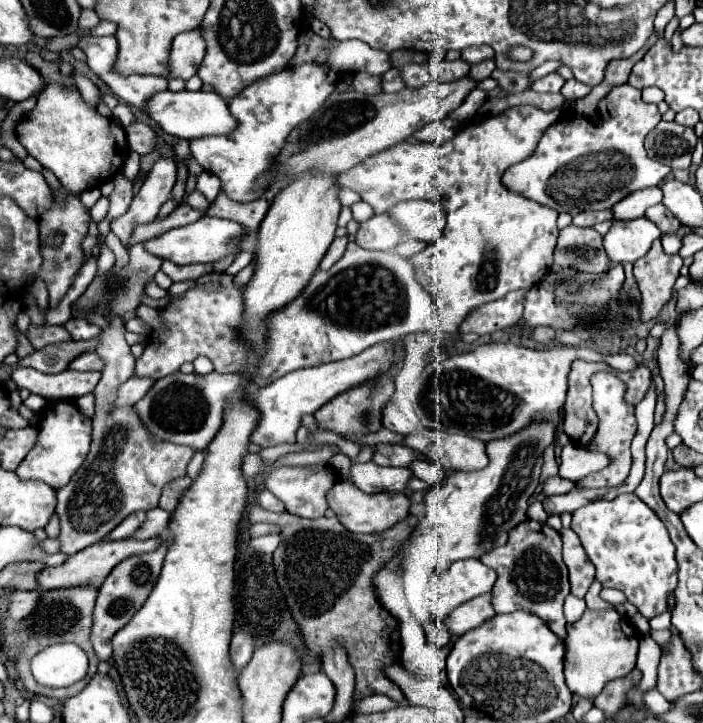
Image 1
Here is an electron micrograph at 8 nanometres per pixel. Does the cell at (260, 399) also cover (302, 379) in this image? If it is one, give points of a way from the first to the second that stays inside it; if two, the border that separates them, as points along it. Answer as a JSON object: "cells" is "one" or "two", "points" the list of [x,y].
{"cells":"one","points":[[281,389]]}

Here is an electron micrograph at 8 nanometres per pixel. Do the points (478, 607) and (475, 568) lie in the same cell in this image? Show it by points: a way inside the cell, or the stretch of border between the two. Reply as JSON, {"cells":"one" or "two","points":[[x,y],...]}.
{"cells":"two","points":[[443,620],[449,612],[458,608],[461,604],[477,596],[490,593]]}

